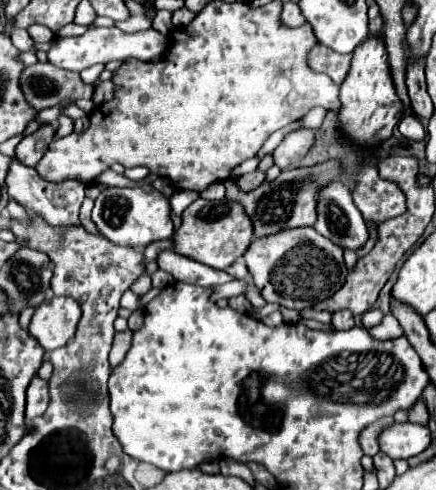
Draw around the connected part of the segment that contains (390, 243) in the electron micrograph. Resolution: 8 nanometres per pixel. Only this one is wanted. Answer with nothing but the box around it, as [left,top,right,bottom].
[314,238,418,314]

